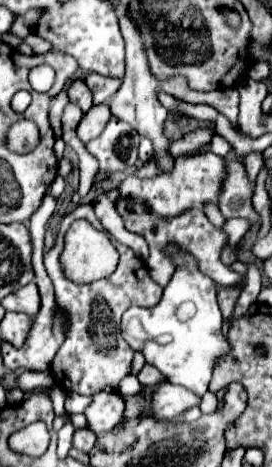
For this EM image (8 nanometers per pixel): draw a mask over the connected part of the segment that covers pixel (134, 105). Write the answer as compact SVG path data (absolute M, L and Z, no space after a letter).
M121 17L119 25L121 25L123 39L125 39L125 49L127 49L127 59L125 59L127 67L125 67L123 83L121 83L119 91L111 97L109 107L111 107L111 113L115 117L119 117L121 121L129 123L141 137L151 139L151 143L153 143L153 159L157 163L157 169L161 173L167 173L167 171L173 169L173 163L175 163L173 155L169 153L171 139L165 135L165 119L167 119L169 113L167 113L167 109L157 99L157 87L159 87L159 83L155 81L155 77L149 71L147 57L145 57L145 53L141 49L141 37L139 37L139 31L135 29L135 23L129 17Z

